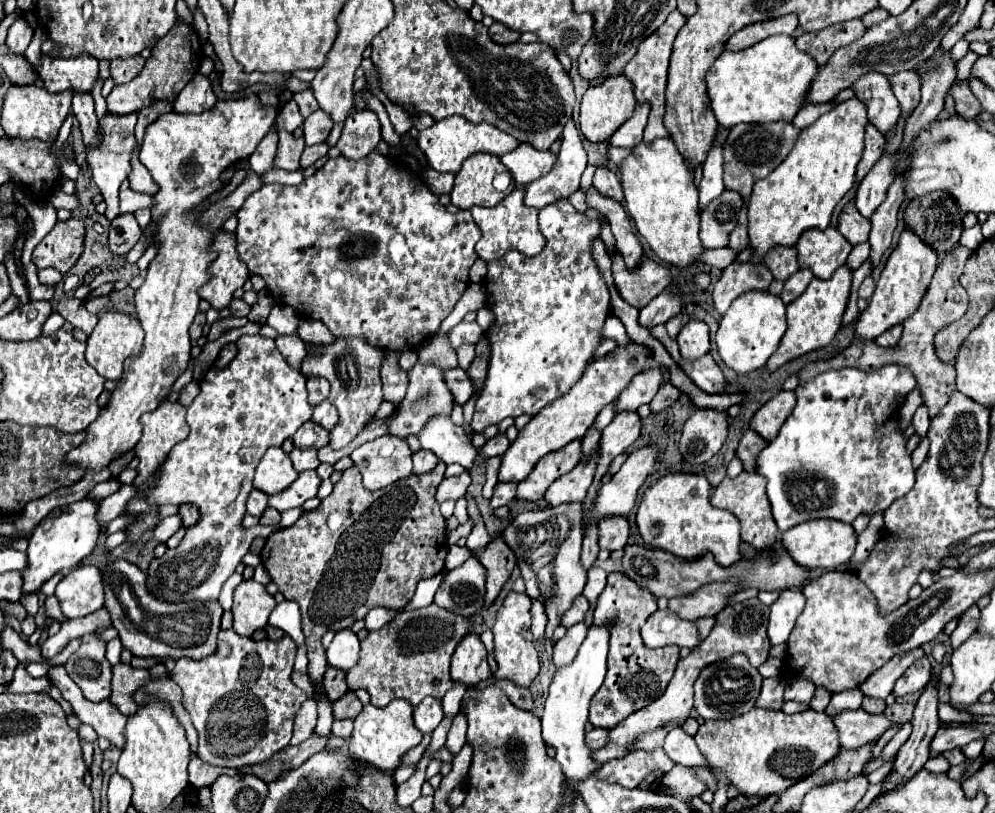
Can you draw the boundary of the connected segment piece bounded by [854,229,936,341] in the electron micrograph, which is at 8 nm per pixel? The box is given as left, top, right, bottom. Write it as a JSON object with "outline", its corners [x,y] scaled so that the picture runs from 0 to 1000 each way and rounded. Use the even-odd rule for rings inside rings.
{"outline":[[[909,284],[905,292],[903,304],[896,309],[896,314],[890,321],[890,328],[880,348],[880,358],[872,373],[872,378],[864,385],[858,405],[858,417],[864,419],[878,419],[884,410],[892,407],[898,400],[905,400],[911,395],[923,378],[933,358],[933,351],[937,346],[937,336],[941,333],[941,311],[931,304],[917,284]]]}

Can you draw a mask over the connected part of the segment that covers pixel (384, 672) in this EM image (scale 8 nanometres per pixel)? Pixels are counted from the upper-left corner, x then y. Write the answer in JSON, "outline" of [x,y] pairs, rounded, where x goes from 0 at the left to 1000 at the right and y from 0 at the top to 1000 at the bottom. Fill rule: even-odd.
{"outline":[[[438,742],[400,754],[392,766],[380,776],[372,776],[364,788],[362,813],[348,828],[350,845],[354,850],[368,847],[372,852],[372,865],[378,870],[388,870],[396,860],[408,860],[416,870],[426,857],[444,860],[454,845],[452,808],[462,786],[472,779],[472,769],[472,761],[442,749]]]}

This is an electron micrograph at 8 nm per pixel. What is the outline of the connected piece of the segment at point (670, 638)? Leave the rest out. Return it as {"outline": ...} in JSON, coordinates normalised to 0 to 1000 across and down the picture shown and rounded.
{"outline":[[[673,749],[659,752],[651,759],[649,769],[645,771],[645,786],[651,796],[669,796],[669,793],[681,793],[697,798],[704,791],[702,774],[695,764],[683,761]]]}

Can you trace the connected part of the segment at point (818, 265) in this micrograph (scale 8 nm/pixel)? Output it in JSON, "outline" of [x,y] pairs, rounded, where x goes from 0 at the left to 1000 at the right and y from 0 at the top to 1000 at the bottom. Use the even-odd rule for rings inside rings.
{"outline":[[[840,279],[828,284],[812,282],[804,292],[802,301],[802,326],[814,331],[822,343],[834,343],[836,336],[850,323],[856,301],[844,289]],[[848,306],[848,311],[844,311]]]}

